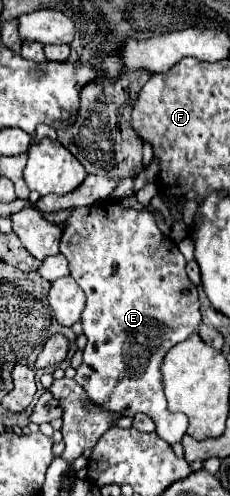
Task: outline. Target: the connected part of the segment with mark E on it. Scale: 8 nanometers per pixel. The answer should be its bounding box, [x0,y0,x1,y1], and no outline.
[61,198,201,444]

